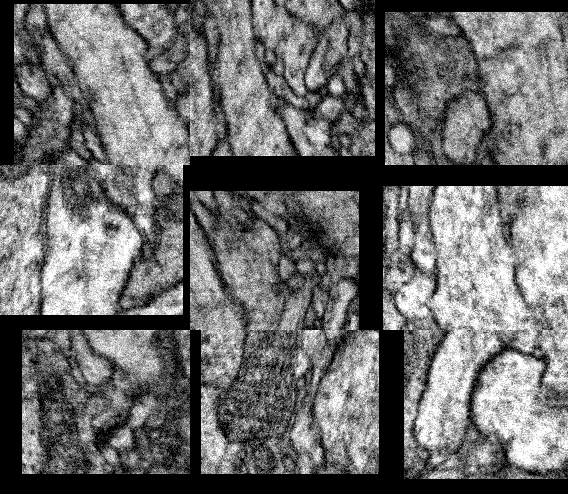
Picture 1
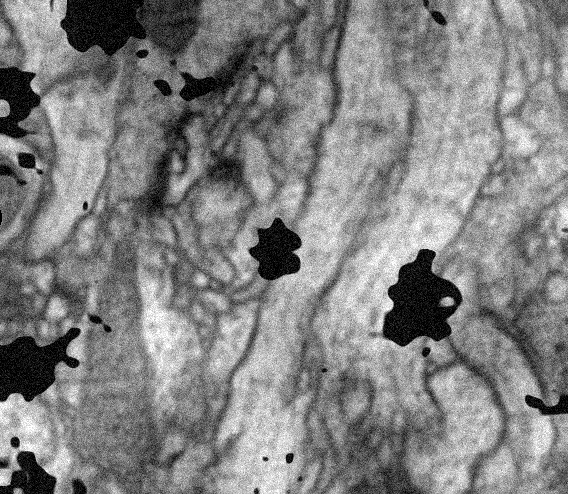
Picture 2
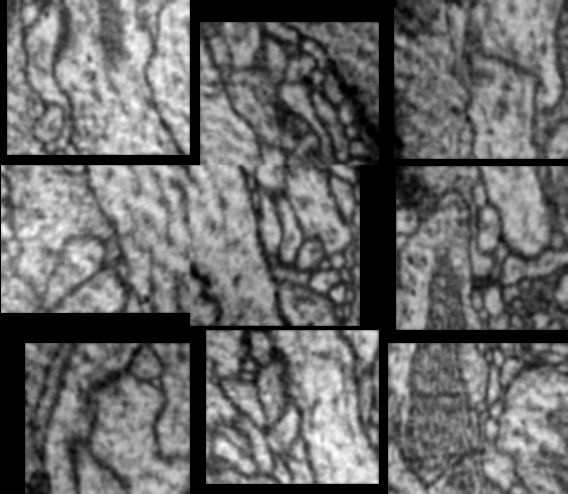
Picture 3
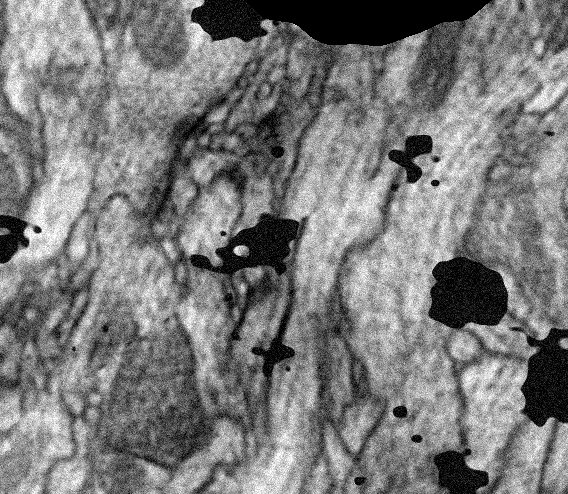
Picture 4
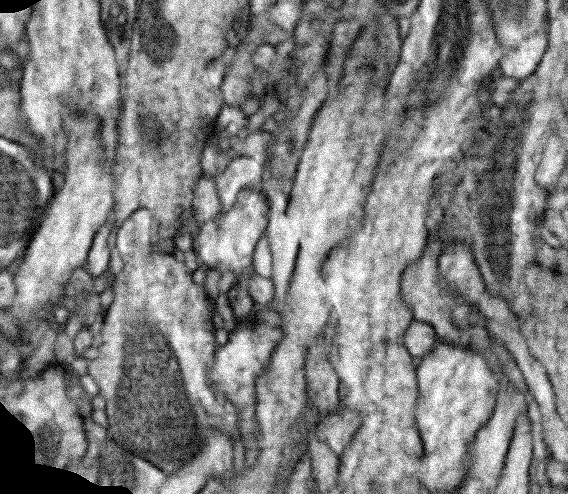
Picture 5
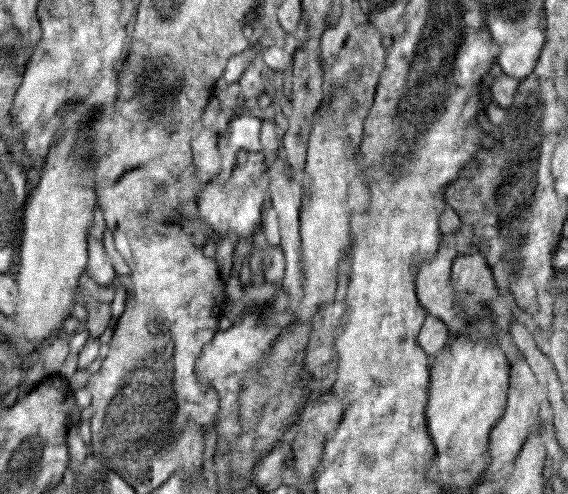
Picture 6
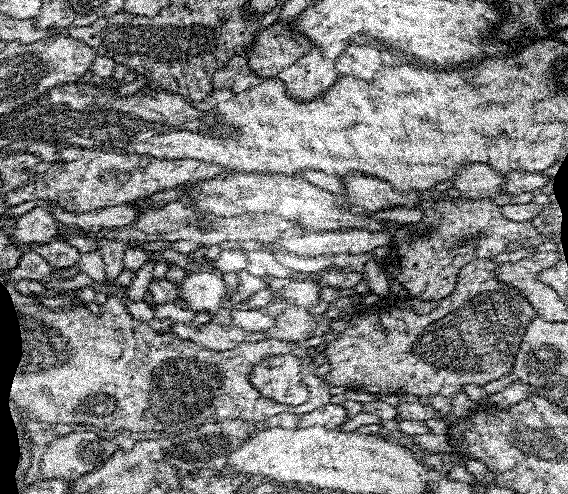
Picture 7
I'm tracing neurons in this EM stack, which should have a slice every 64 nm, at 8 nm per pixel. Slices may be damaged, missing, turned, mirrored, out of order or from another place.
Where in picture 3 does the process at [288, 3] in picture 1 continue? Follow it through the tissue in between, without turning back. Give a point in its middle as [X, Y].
[305, 186]

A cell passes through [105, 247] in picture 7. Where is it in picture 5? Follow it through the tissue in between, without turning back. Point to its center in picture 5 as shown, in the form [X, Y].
[266, 59]

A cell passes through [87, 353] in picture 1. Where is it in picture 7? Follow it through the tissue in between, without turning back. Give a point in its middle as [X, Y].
[331, 415]

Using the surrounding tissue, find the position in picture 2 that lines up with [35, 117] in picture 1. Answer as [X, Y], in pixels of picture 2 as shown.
[365, 437]

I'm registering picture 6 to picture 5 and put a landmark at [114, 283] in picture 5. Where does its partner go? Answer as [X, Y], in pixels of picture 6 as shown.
[123, 292]

